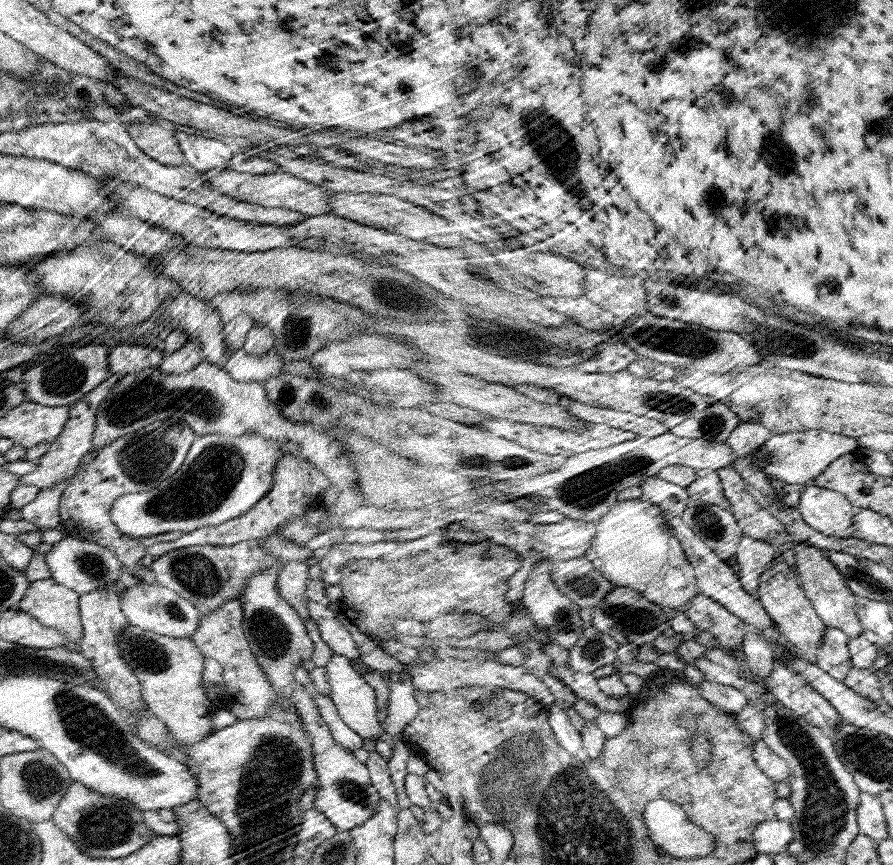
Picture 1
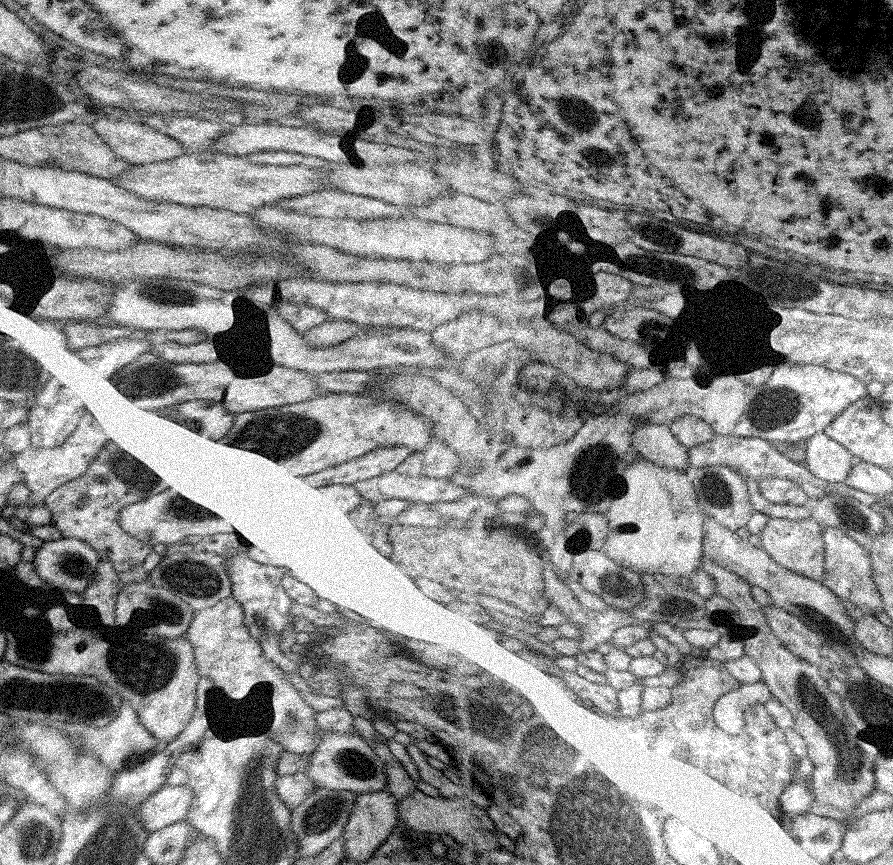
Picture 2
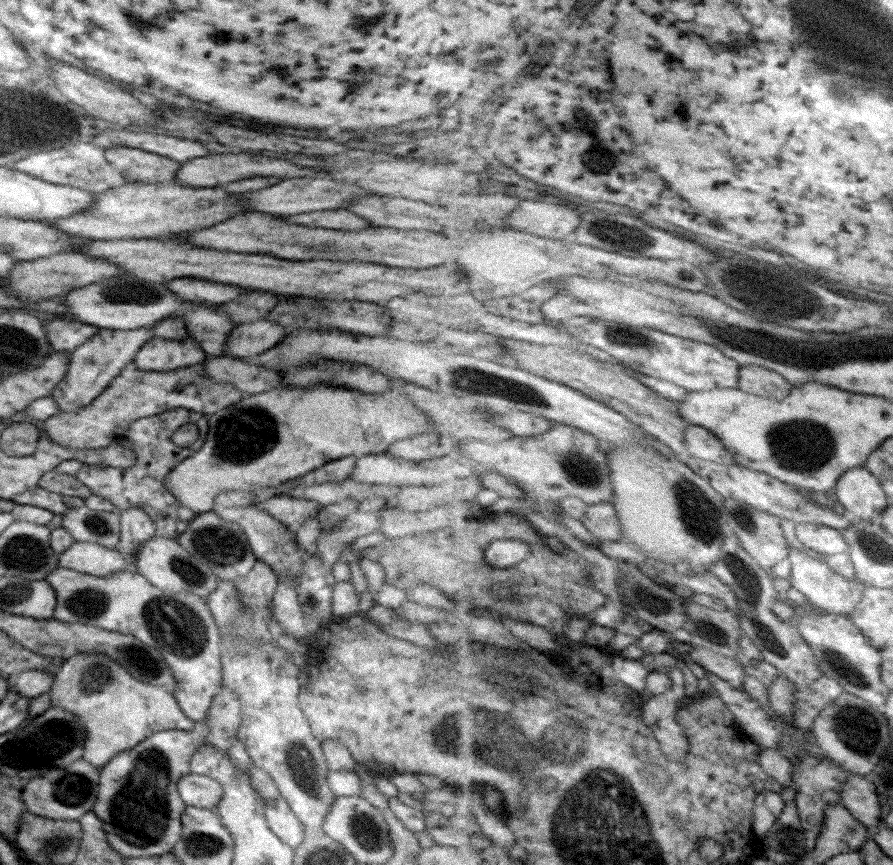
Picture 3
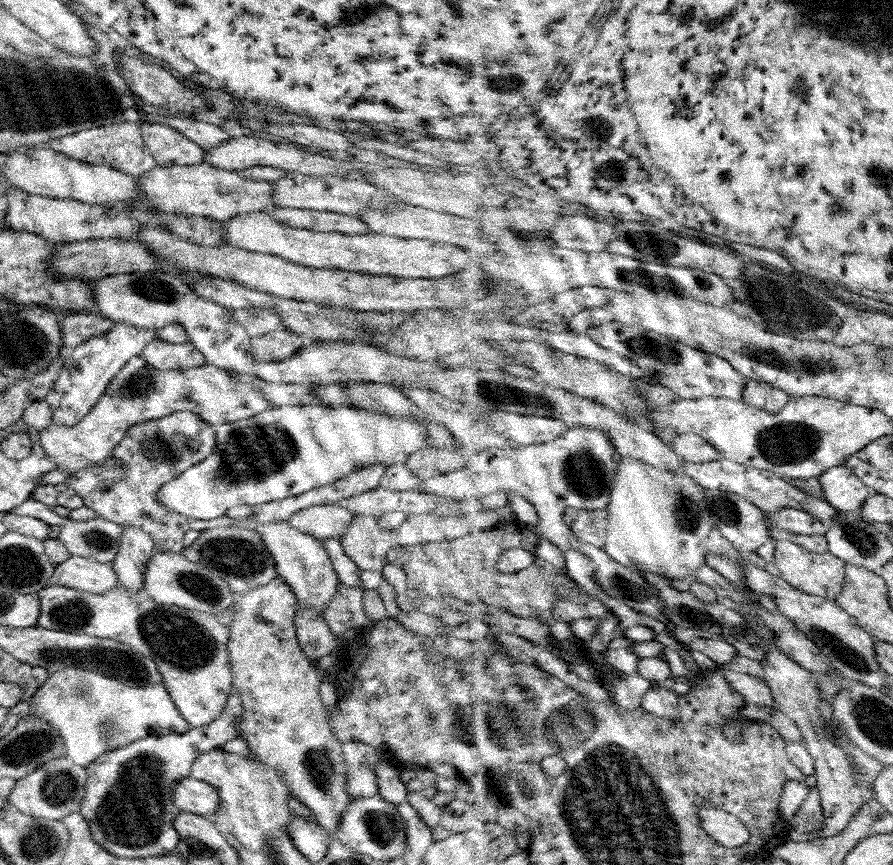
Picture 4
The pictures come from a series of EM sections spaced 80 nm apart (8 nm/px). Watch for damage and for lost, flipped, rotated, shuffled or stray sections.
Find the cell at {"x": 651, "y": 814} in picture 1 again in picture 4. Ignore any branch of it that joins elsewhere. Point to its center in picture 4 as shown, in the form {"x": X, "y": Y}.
{"x": 728, "y": 831}

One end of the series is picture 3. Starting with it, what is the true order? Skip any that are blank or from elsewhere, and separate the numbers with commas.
3, 4, 2, 1

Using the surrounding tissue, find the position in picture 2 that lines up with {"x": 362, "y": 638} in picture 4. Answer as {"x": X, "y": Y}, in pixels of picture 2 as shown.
{"x": 317, "y": 630}

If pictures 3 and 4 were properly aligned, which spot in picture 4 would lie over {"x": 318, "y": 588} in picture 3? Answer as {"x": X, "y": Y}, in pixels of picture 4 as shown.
{"x": 344, "y": 593}

